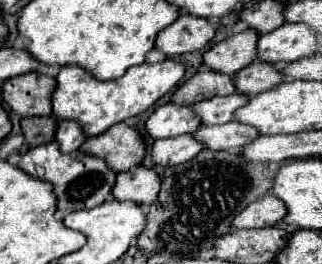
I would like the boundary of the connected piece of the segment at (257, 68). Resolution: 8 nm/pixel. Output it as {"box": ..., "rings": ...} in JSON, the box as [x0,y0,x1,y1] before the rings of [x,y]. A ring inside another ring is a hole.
{"box":[233,60,283,98],"rings":[[[253,60],[249,66],[245,66],[243,70],[239,70],[233,76],[235,90],[239,94],[247,96],[247,98],[277,86],[281,80],[283,78],[273,64],[265,64],[265,62],[259,62],[259,60]]]}

